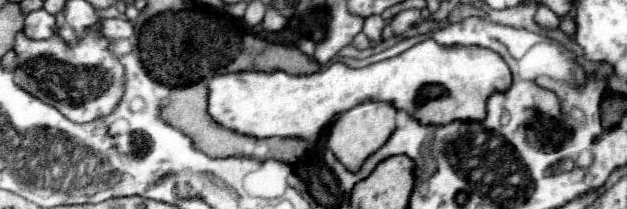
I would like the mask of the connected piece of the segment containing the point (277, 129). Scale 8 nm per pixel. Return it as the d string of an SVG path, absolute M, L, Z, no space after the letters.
M425 39L411 49L403 51L397 57L353 69L345 63L333 63L327 69L321 69L311 75L289 75L285 71L239 71L239 73L225 73L215 75L209 79L207 89L207 111L215 123L221 127L251 135L255 139L265 137L301 137L305 141L317 141L321 129L339 113L349 111L351 107L363 103L365 99L371 101L385 101L393 103L397 109L407 111L411 117L419 119L421 123L435 123L445 125L455 119L461 121L481 121L485 117L485 101L493 91L507 91L511 87L511 71L507 63L489 49L479 47L441 47L433 39Z

